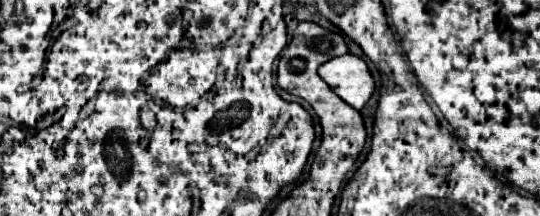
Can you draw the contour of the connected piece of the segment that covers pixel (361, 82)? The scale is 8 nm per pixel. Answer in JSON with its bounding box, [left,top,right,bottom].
[318,54,374,110]

